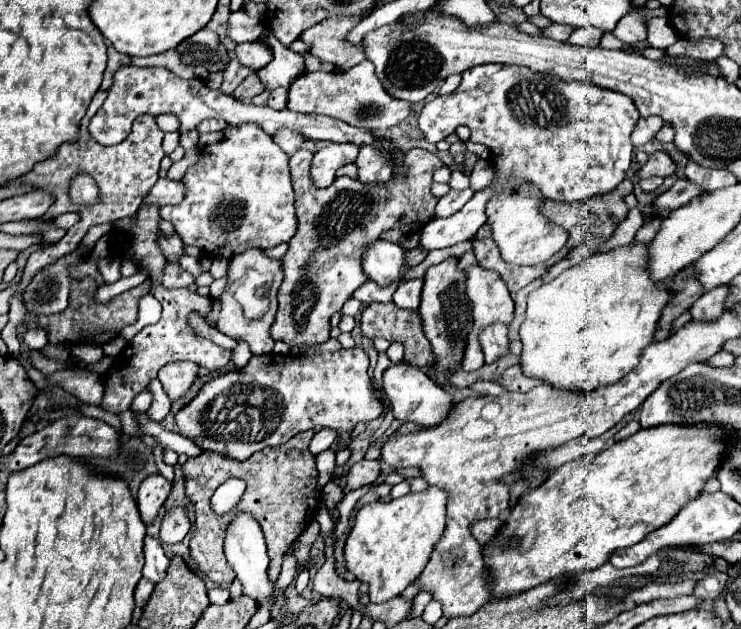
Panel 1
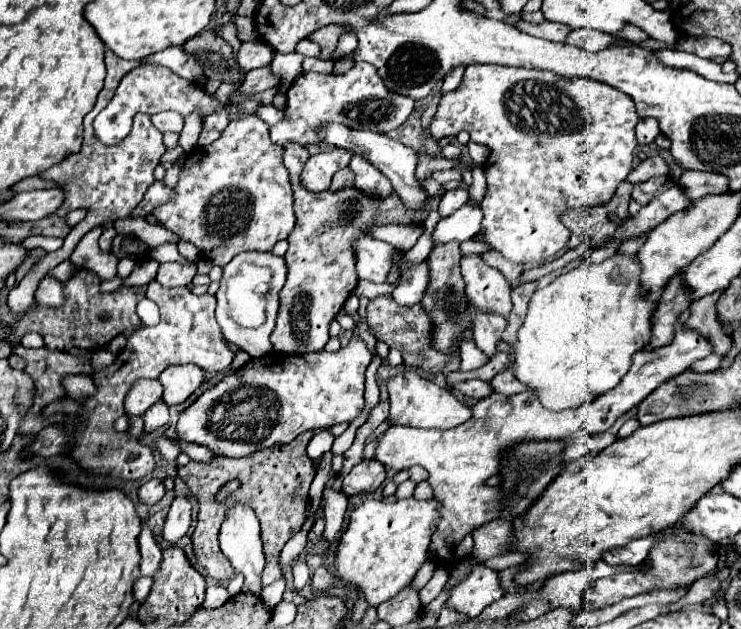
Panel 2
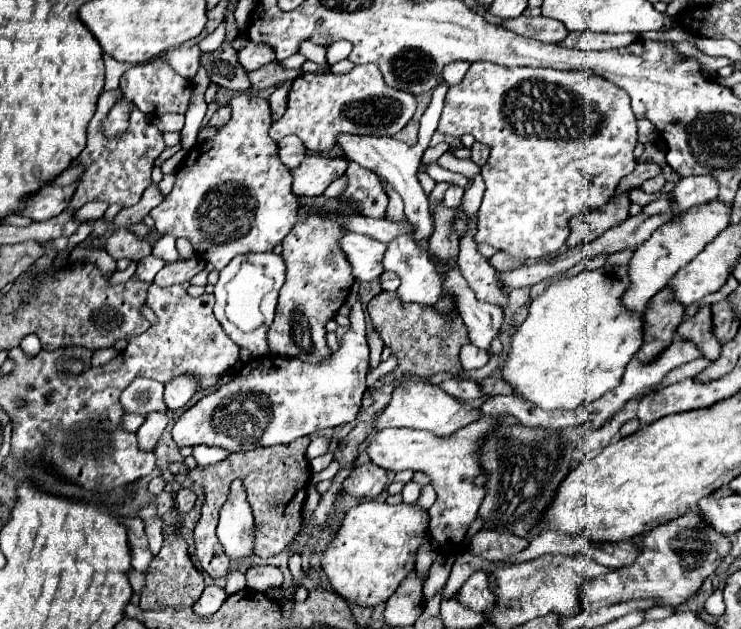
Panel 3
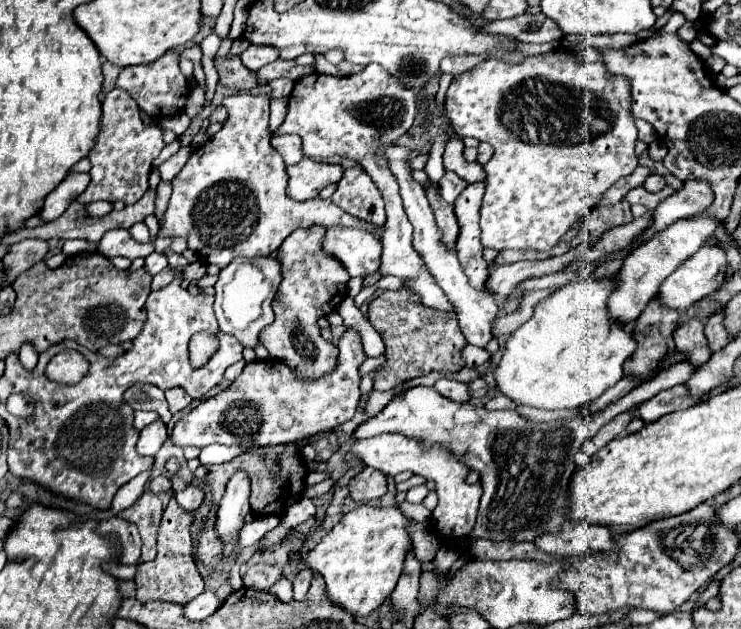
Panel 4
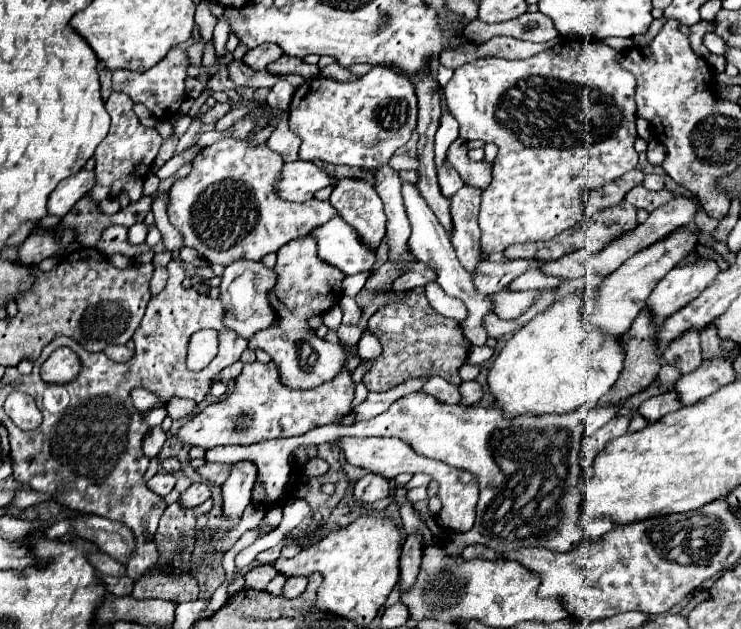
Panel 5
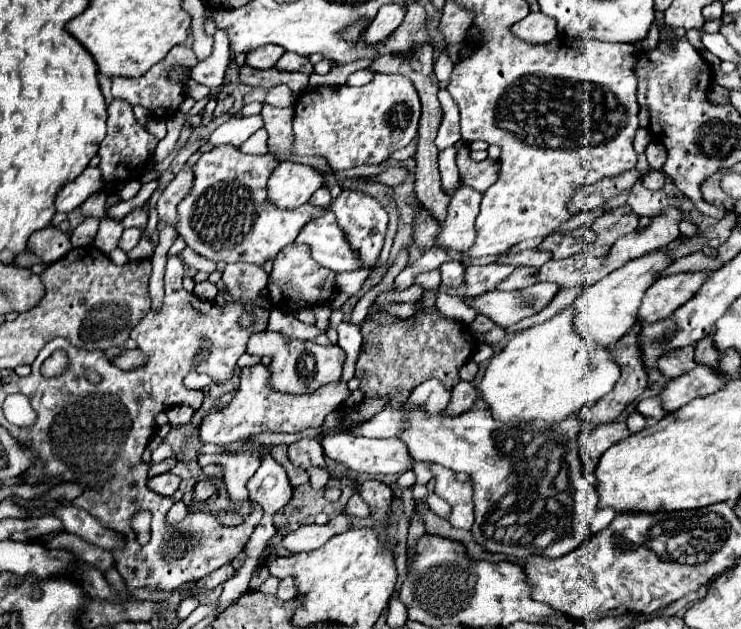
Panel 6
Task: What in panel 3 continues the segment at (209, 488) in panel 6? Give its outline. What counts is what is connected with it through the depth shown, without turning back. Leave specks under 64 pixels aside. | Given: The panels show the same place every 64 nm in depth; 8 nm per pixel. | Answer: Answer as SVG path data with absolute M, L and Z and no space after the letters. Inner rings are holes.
M182 488L180 492L178 492L178 498L176 498L176 502L178 502L178 512L180 514L186 514L186 512L190 512L192 508L194 508L194 504L196 504L196 494L192 492L192 490L188 490L188 488Z

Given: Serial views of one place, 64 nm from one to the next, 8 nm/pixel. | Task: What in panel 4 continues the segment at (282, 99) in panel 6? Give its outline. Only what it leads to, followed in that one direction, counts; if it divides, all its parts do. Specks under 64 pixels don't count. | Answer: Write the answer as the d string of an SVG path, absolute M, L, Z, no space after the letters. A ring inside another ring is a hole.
M278 78L276 82L274 82L274 86L272 86L272 98L288 98L290 96L290 92L292 92L292 88L294 88L294 82L292 80L288 80L288 78Z

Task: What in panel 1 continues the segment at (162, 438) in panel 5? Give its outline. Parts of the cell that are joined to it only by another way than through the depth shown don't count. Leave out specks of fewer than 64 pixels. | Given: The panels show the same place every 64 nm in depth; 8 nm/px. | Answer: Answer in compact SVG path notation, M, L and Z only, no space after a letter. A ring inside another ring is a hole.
M158 380L150 382L150 392L154 394L154 402L152 402L152 406L148 408L146 416L148 416L150 420L154 420L154 422L162 422L162 420L168 416L168 412L170 412L170 400L168 400L168 396L166 396L166 392L162 390L162 386L160 386Z

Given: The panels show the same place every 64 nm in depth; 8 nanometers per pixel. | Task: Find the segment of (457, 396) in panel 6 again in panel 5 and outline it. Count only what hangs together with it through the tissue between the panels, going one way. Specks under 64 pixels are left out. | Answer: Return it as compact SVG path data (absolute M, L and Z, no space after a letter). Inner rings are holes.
M476 380L462 382L458 388L460 388L460 394L462 394L460 406L474 406L482 398L482 386Z

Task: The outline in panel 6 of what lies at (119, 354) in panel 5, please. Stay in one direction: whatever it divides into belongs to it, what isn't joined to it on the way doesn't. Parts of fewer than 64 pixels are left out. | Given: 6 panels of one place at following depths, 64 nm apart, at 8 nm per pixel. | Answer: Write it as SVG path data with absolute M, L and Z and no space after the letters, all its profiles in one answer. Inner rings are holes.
M126 350L126 352L122 352L118 358L116 358L116 366L120 368L120 370L136 370L136 368L140 368L140 366L144 366L146 364L146 354L142 352L142 350Z

